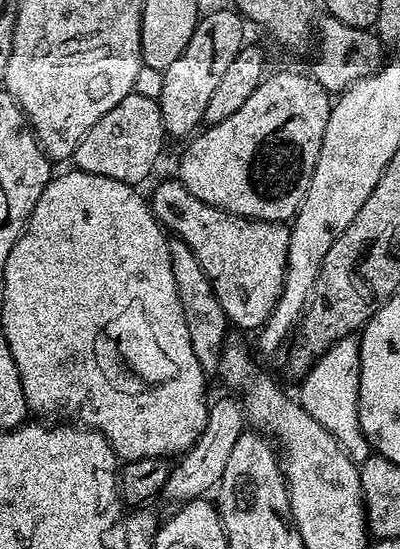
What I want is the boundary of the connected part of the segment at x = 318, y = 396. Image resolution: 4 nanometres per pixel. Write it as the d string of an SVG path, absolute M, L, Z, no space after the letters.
M348 336L337 340L326 350L323 357L312 366L311 371L304 374L298 383L299 405L341 444L341 448L358 464L371 457L373 451L367 442L365 432L359 419L359 338Z

